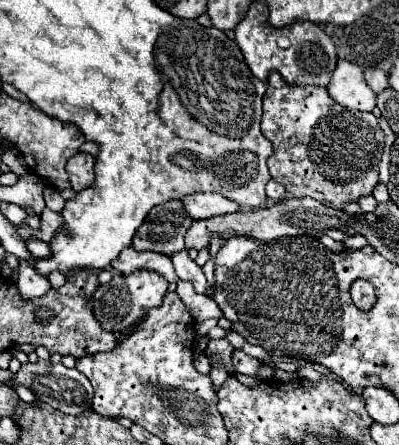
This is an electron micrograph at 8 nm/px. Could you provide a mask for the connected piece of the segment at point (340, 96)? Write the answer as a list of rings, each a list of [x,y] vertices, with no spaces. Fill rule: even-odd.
[[[340,59],[336,71],[332,73],[328,93],[336,103],[340,103],[346,109],[372,111],[376,107],[376,93],[368,87],[362,69],[356,63]]]

